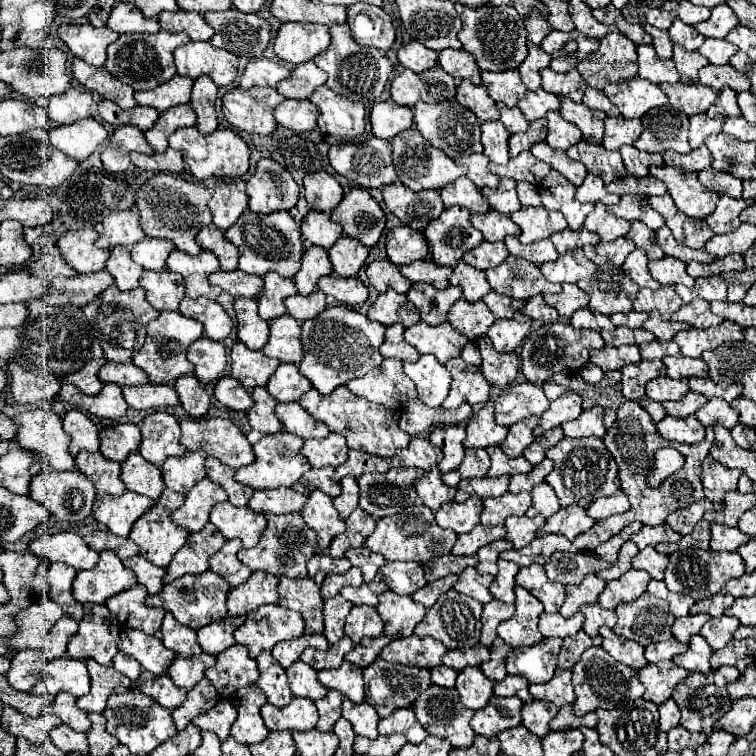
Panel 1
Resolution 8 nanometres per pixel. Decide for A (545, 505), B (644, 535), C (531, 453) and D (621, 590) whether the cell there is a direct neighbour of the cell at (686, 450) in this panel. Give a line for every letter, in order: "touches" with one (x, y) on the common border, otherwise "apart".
A: apart
B: touches (654, 525)
C: apart
D: apart

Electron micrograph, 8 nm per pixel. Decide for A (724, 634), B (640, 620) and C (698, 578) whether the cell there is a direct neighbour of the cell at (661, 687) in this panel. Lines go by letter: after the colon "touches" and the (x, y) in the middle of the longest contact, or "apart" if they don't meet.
A: apart
B: apart
C: apart

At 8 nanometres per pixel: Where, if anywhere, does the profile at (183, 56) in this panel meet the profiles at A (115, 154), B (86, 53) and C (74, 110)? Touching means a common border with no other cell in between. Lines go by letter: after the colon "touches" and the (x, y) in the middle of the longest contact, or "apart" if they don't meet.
A: apart
B: apart
C: apart

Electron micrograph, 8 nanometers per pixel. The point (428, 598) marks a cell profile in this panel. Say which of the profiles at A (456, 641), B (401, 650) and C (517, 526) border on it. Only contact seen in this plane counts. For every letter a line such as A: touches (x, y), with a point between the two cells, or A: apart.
A: touches (439, 596)
B: apart
C: apart

